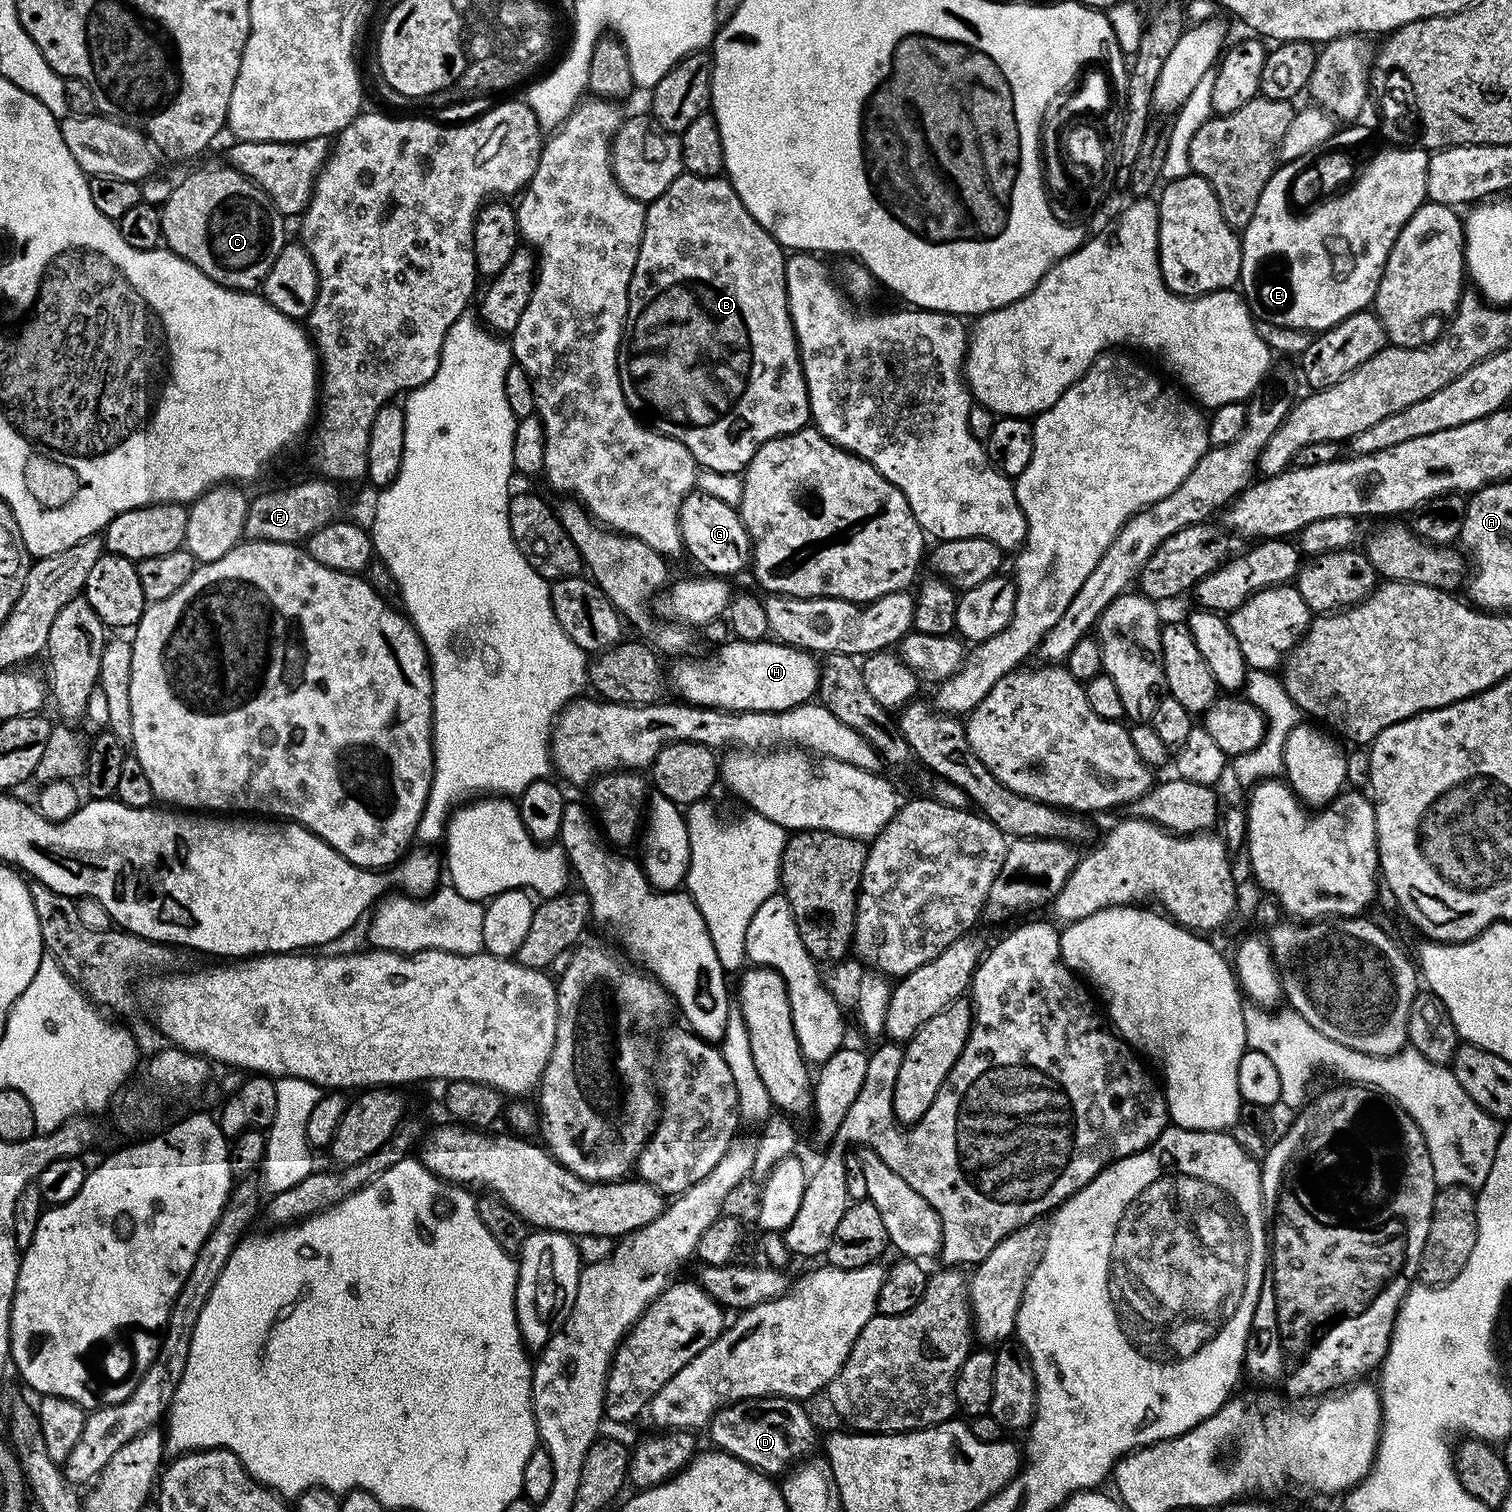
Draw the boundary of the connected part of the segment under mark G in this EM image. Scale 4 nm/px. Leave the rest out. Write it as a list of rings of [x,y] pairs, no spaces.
[[[693,490],[682,502],[679,514],[680,537],[683,549],[692,555],[692,560],[705,573],[717,578],[733,578],[739,572],[747,573],[752,563],[752,539],[748,536],[746,526],[742,522],[739,511],[733,505],[721,502],[719,498],[699,490]]]

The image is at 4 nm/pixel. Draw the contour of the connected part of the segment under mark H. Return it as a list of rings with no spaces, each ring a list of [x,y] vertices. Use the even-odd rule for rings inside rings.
[[[735,638],[728,641],[727,644],[719,645],[715,649],[716,652],[709,660],[684,660],[688,658],[680,658],[675,661],[676,664],[672,669],[667,669],[666,676],[672,679],[672,688],[677,692],[679,699],[686,704],[697,704],[699,708],[722,708],[725,712],[785,712],[799,704],[807,704],[817,695],[819,686],[821,665],[818,663],[817,657],[811,652],[804,652],[801,648],[792,648],[788,644],[773,642],[771,639],[762,640],[737,640]]]

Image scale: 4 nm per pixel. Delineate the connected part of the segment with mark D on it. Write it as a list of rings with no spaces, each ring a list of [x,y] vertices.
[[[759,1396],[753,1400],[739,1400],[737,1404],[728,1404],[724,1408],[719,1408],[713,1414],[712,1421],[706,1425],[706,1433],[708,1432],[709,1438],[716,1443],[713,1445],[719,1451],[728,1452],[769,1478],[776,1478],[805,1459],[811,1453],[808,1451],[816,1444],[816,1428],[812,1425],[812,1420],[804,1407],[801,1401],[791,1400],[789,1396]]]

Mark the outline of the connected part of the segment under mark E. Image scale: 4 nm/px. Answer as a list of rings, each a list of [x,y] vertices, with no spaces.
[[[1401,146],[1392,156],[1380,156],[1368,170],[1368,176],[1360,180],[1356,192],[1344,194],[1344,200],[1336,200],[1336,204],[1328,204],[1328,208],[1320,208],[1316,216],[1307,216],[1304,220],[1292,220],[1292,216],[1288,216],[1283,196],[1293,176],[1292,168],[1298,167],[1300,160],[1289,160],[1277,167],[1270,182],[1266,182],[1266,190],[1262,190],[1262,198],[1258,198],[1254,218],[1250,218],[1240,236],[1242,266],[1238,288],[1256,320],[1319,334],[1342,322],[1342,318],[1365,311],[1375,301],[1386,258],[1402,226],[1406,226],[1428,195],[1429,153],[1423,147],[1415,147]]]

